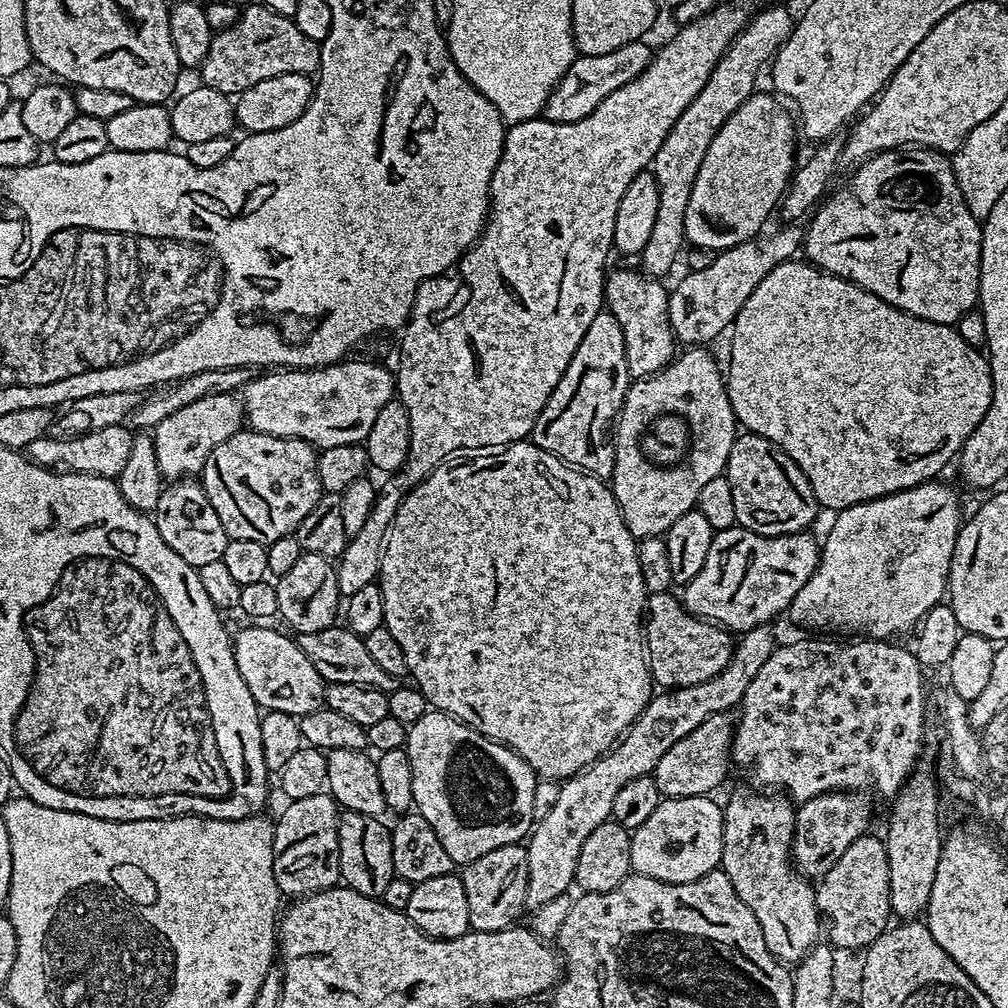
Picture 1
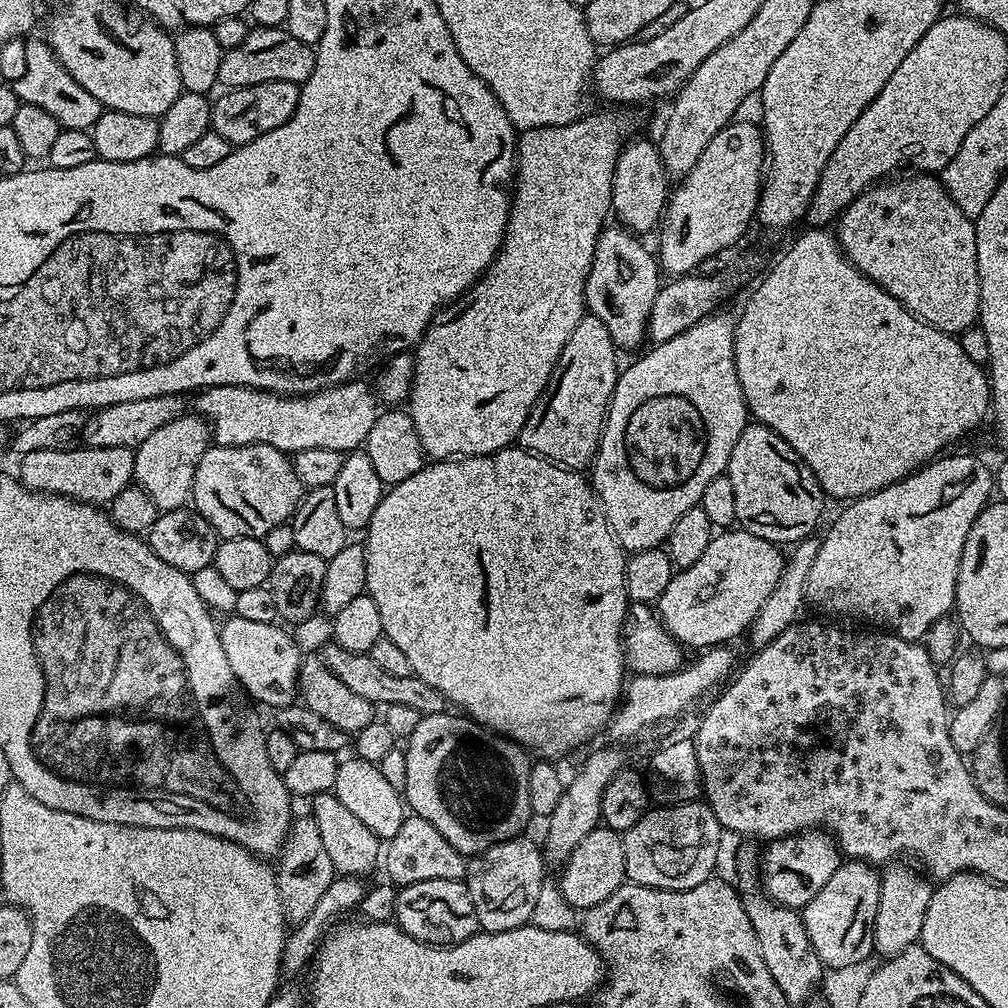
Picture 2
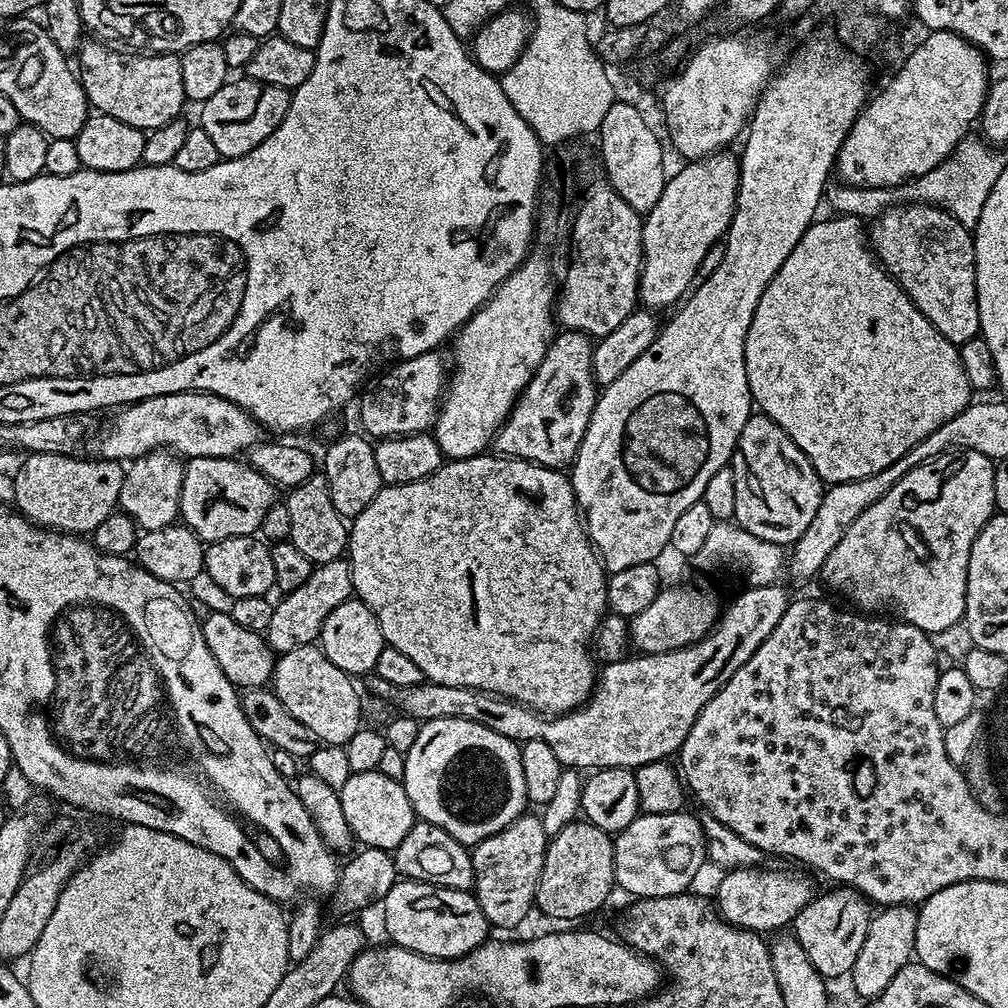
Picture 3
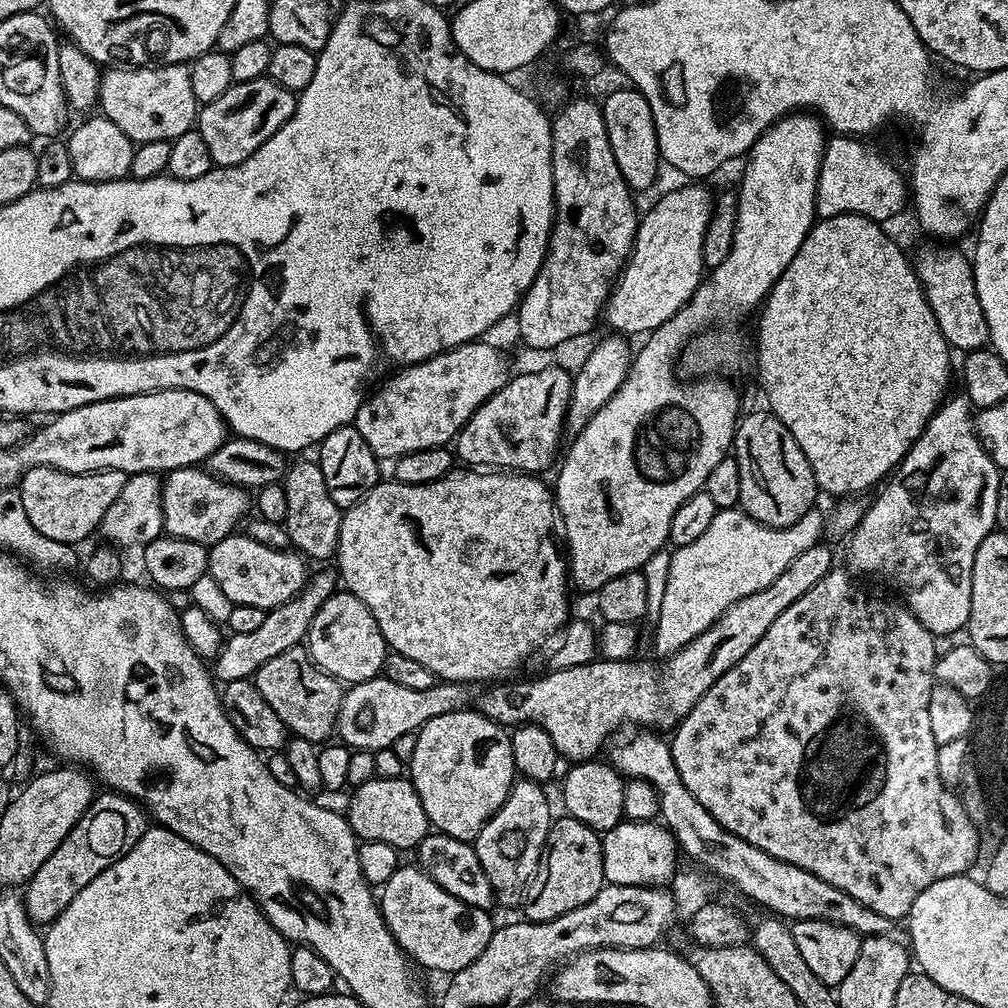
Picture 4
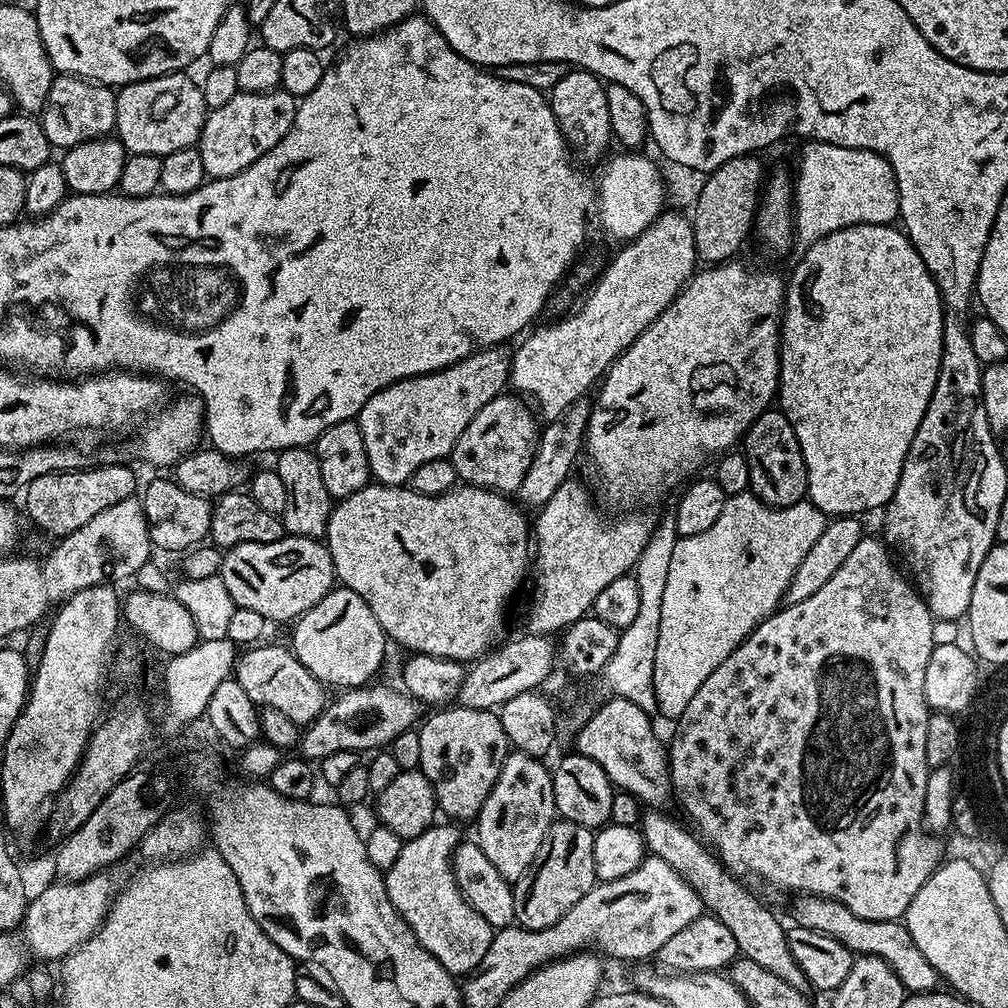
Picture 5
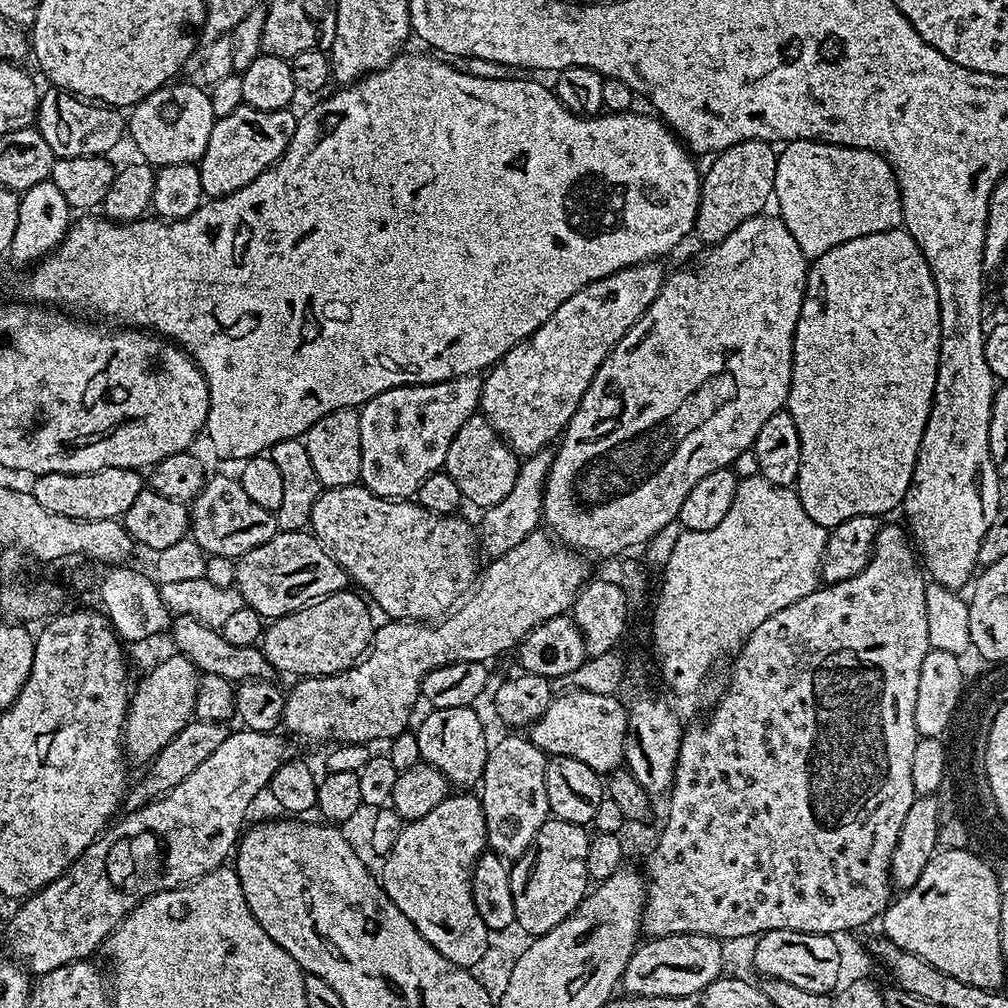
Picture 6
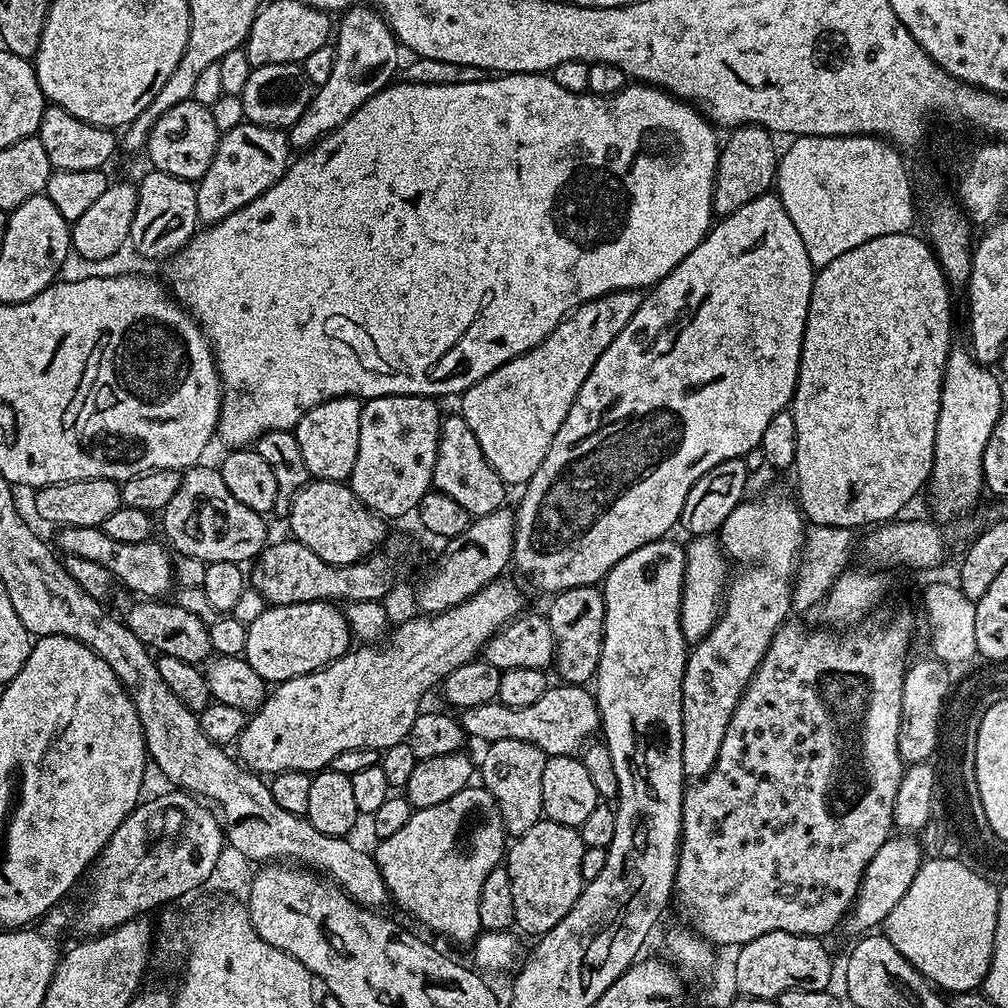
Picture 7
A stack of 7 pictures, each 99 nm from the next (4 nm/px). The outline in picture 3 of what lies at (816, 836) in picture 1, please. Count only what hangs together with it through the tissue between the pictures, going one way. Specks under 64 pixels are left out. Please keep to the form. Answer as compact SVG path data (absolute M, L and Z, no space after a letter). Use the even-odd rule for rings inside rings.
M764 867L733 868L725 871L721 875L724 877L721 878L720 885L716 888L714 903L720 917L736 928L745 928L761 934L776 931L779 933L787 929L800 911L813 900L812 880L800 872Z

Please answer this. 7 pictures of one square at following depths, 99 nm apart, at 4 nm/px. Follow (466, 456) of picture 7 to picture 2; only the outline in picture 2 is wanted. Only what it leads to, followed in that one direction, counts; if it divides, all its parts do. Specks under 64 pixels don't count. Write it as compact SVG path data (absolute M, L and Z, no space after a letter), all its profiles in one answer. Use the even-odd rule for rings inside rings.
M591 314L583 316L578 326L574 326L574 334L566 338L556 369L522 426L519 447L535 452L562 468L587 469L596 457L604 417L608 415L608 403L616 385L616 355L617 347L610 338L610 330L602 326L598 317Z

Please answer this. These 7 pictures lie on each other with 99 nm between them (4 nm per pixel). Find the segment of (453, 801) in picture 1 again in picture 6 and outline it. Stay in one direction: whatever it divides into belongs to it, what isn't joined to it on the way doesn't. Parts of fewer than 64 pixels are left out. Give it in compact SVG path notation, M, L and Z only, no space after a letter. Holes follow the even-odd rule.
M475 707L466 708L437 708L429 711L428 717L421 722L420 728L415 729L418 738L418 750L420 751L420 759L425 764L434 766L439 772L448 779L449 785L458 787L460 790L468 790L473 786L479 785L484 779L484 767L486 766L486 758L488 757L488 749L490 747L490 739L484 733L484 724L480 721L480 716L476 713Z

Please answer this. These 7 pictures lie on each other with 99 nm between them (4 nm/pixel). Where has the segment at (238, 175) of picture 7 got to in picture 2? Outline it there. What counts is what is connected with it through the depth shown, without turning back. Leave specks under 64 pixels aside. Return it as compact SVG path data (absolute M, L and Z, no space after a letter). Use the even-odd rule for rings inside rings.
M262 82L245 88L225 91L225 96L211 101L211 131L222 134L233 146L249 144L254 138L262 138L270 130L282 126L294 114L298 106L301 85L294 82Z

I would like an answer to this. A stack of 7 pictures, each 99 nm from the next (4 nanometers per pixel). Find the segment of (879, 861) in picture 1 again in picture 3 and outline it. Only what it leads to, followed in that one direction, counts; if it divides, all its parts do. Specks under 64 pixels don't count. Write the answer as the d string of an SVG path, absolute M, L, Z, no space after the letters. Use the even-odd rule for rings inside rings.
M843 886L833 889L833 892L824 892L821 896L819 893L813 898L790 925L796 941L806 950L806 958L814 962L814 970L825 978L851 973L874 915L868 897L862 893Z

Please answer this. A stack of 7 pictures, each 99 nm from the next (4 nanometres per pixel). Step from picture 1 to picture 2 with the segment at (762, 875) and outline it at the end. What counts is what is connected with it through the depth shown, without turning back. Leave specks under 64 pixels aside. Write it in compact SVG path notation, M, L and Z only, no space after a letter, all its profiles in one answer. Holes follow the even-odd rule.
M744 848L737 854L736 872L740 875L738 891L744 901L746 914L754 926L758 950L762 950L762 962L766 962L766 970L770 970L774 982L782 990L790 1006L803 1005L821 987L821 977L826 971L814 946L810 946L803 915L794 908L781 908L762 891L762 884L758 879L757 849L755 852L752 848Z

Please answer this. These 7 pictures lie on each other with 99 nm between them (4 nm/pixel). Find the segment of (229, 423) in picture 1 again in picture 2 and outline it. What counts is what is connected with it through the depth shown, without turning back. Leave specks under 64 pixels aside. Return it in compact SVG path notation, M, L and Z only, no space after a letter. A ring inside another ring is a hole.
M185 414L174 418L166 422L166 426L158 426L158 430L154 430L154 434L150 434L150 438L146 438L146 442L142 442L140 447L135 449L135 483L160 512L183 508L192 499L194 474L198 470L202 454L207 452L209 447L210 429L203 416Z

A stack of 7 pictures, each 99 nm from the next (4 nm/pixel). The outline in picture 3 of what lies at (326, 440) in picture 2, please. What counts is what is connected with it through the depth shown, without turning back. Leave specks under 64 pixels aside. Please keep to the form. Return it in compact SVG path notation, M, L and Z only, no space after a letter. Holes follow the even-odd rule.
M175 392L174 394L162 394L154 398L138 400L134 404L121 407L115 413L112 425L100 440L99 455L105 460L119 460L131 462L139 456L145 456L147 452L167 450L176 453L181 458L205 456L206 458L233 458L247 453L255 444L261 443L262 426L242 406L230 402L221 396L215 396L209 392Z

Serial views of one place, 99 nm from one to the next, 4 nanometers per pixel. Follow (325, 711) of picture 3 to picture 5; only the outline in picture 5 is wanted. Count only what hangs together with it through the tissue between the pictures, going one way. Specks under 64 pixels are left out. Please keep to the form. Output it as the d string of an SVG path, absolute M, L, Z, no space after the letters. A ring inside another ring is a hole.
M268 643L249 647L237 655L234 679L238 686L242 686L242 690L246 690L246 694L250 694L256 705L279 710L295 724L313 724L329 703L330 696L327 696L329 693L326 691L326 685L314 678L314 674L310 674L310 670L306 670L302 662L298 662L291 647L284 645L283 648L280 644Z

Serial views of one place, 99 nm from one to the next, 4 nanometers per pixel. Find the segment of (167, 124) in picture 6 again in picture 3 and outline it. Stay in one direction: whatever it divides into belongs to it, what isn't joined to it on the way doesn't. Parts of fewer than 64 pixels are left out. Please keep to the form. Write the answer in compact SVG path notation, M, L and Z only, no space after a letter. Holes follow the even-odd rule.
M88 38L80 45L78 75L89 105L99 115L118 118L118 122L126 122L126 126L151 130L177 119L186 101L179 55L143 55L119 52L116 46L109 46L103 39Z

